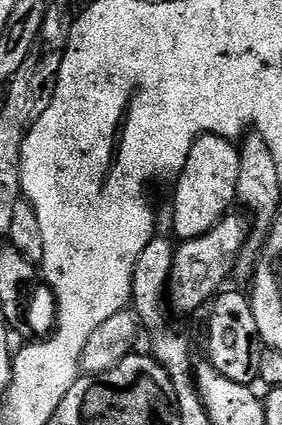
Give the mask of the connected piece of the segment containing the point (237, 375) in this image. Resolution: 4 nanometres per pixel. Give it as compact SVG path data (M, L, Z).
M220 291L209 308L211 317L207 320L206 359L213 366L213 370L217 370L217 374L225 374L229 382L251 386L259 380L261 354L265 345L259 338L257 318L253 318L250 295L246 291L227 291Z

